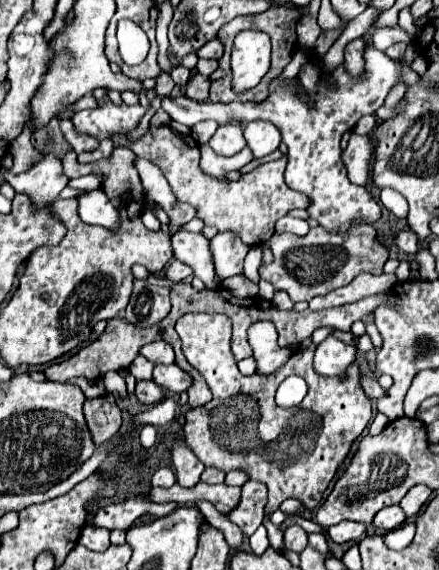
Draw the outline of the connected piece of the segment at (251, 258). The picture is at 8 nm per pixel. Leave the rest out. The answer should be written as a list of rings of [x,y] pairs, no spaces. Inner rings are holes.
[[[253,245],[245,257],[245,277],[249,277],[251,281],[259,281],[259,265],[261,265],[261,247]]]

